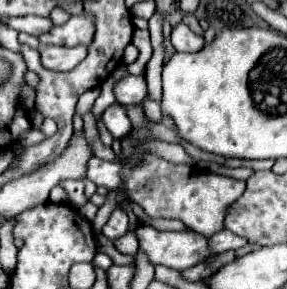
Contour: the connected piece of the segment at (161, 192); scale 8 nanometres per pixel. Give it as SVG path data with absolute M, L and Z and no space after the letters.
M129 141L123 143L121 157L141 157L143 163L137 167L125 167L119 161L103 161L93 157L87 165L87 179L95 181L95 185L103 185L115 191L119 191L119 187L125 185L131 201L141 205L151 219L159 219L159 217L181 219L189 229L205 237L211 237L223 229L225 209L233 201L237 201L245 191L245 181L237 181L237 179L213 173L199 174L191 166L175 165L157 155L137 151L135 147L131 147Z

